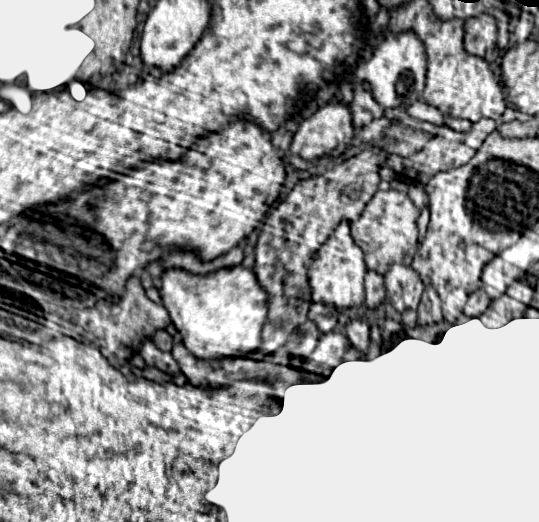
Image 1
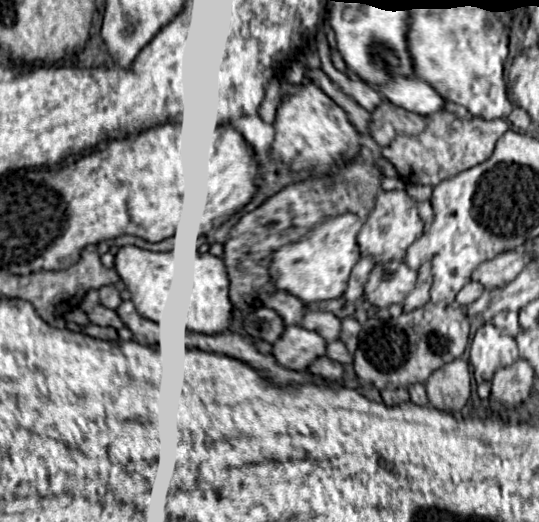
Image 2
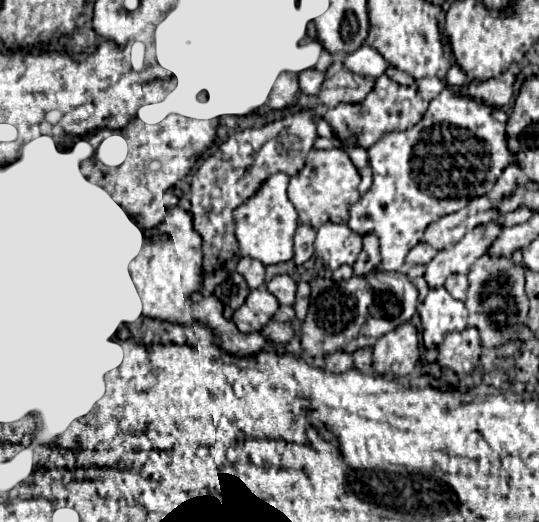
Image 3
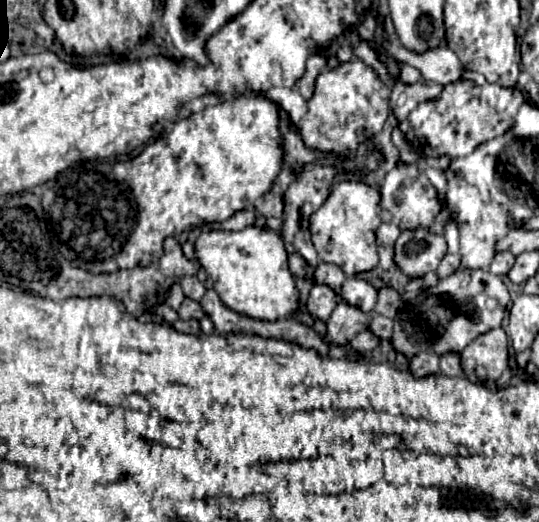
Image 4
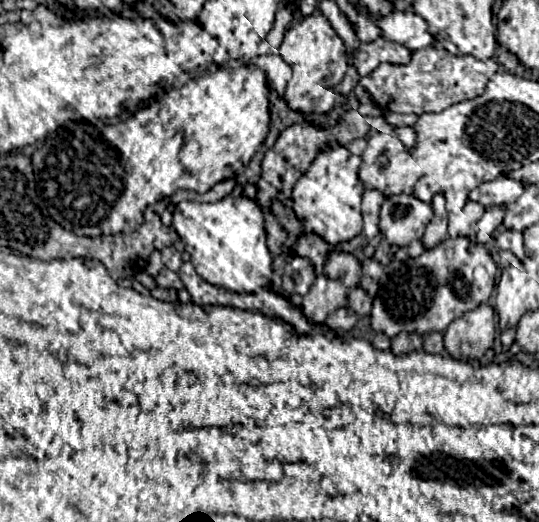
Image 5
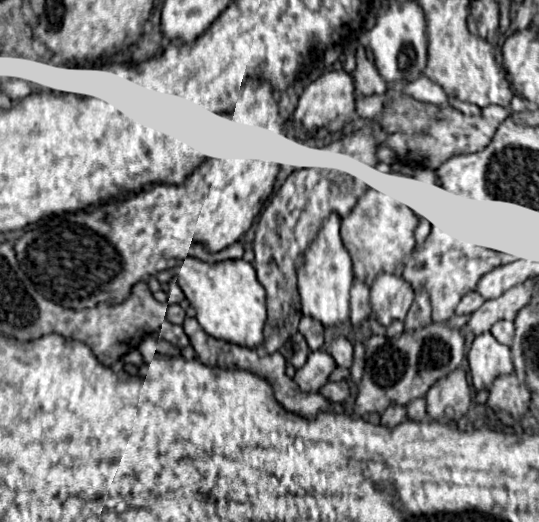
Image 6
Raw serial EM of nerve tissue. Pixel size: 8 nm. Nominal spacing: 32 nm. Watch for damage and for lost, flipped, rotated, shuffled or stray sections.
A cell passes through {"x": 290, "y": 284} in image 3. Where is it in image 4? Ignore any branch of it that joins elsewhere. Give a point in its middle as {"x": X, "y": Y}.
{"x": 358, "y": 293}

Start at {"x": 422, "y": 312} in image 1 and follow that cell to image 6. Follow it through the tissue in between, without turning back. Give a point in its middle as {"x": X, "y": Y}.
{"x": 420, "y": 314}

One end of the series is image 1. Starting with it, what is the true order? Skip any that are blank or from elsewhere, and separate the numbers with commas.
1, 6, 3, 2, 5, 4

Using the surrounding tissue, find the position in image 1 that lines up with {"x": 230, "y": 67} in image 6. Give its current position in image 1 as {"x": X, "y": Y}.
{"x": 213, "y": 95}

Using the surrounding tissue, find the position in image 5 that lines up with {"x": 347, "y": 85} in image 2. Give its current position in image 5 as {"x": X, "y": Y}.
{"x": 353, "y": 19}

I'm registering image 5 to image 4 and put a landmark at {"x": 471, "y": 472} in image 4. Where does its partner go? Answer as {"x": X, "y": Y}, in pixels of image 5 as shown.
{"x": 445, "y": 441}

